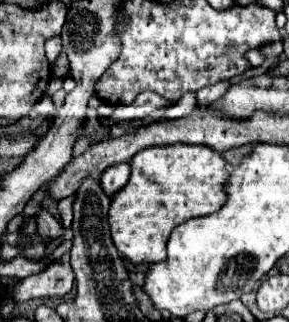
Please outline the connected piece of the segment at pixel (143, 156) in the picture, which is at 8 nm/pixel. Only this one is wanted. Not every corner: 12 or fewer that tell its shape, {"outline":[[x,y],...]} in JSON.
{"outline":[[139,151],[111,197],[115,247],[163,261],[173,227],[225,203],[225,159]]}

